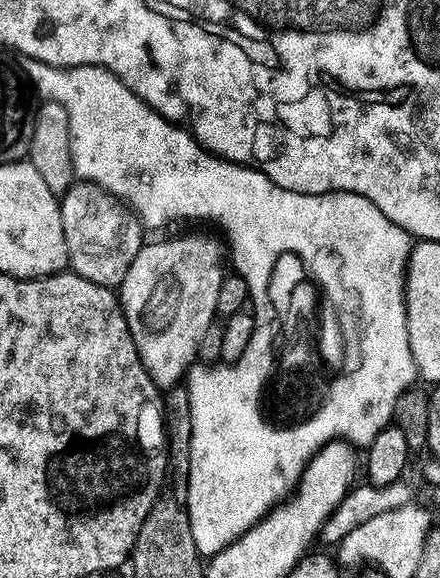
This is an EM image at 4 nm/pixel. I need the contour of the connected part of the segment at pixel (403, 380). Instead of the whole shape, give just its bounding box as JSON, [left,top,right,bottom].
[21,58,420,556]

